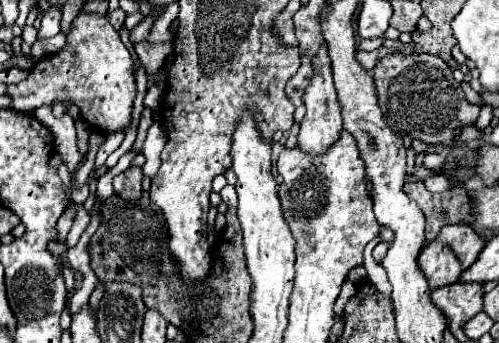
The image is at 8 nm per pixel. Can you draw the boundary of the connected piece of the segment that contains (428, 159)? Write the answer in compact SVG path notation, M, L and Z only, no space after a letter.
M426 153L423 165L429 170L437 170L446 164L446 160L437 153Z

